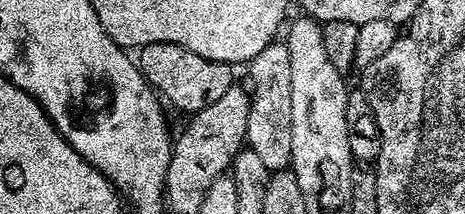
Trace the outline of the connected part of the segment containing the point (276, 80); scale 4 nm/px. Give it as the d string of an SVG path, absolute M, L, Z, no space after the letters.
M280 40L269 41L258 56L247 63L250 85L250 116L246 120L246 146L262 159L270 171L289 169L290 156L290 52Z

